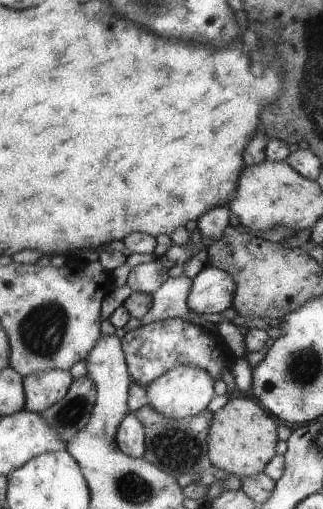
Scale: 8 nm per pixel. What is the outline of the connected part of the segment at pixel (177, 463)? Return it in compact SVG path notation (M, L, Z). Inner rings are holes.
M147 403L140 409L134 411L141 419L146 428L146 445L147 452L145 457L154 465L161 466L166 473L174 477L195 473L210 473L214 471L216 477L220 471L212 463L209 456L208 438L210 426L212 425L215 413L206 408L198 415L188 416L186 418L172 419L160 413L154 406Z

